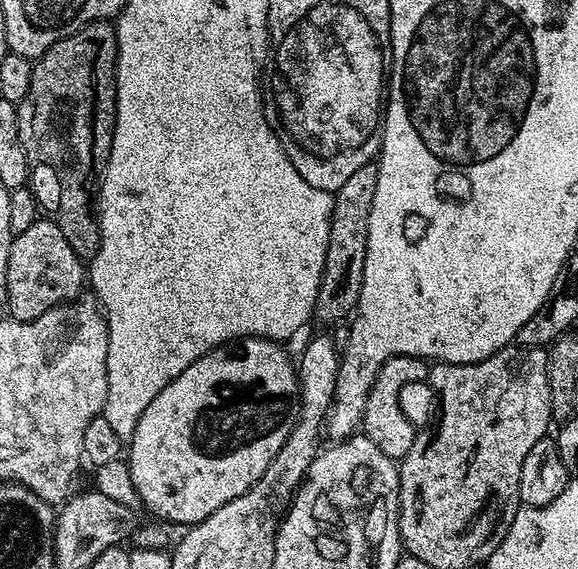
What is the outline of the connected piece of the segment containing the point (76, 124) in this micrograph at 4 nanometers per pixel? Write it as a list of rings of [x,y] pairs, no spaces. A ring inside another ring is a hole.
[[[111,20],[83,25],[78,32],[54,43],[54,47],[35,58],[30,91],[16,106],[18,135],[28,156],[32,193],[47,220],[59,227],[62,235],[66,235],[66,243],[70,243],[82,259],[90,259],[100,250],[100,222],[94,198],[104,176],[116,126],[117,55],[116,26]]]

